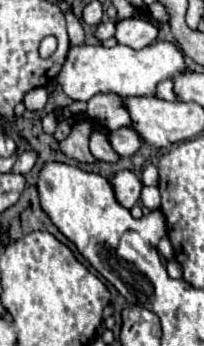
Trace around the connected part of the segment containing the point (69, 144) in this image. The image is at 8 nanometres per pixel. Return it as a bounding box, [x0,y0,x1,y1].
[60,122,96,162]

